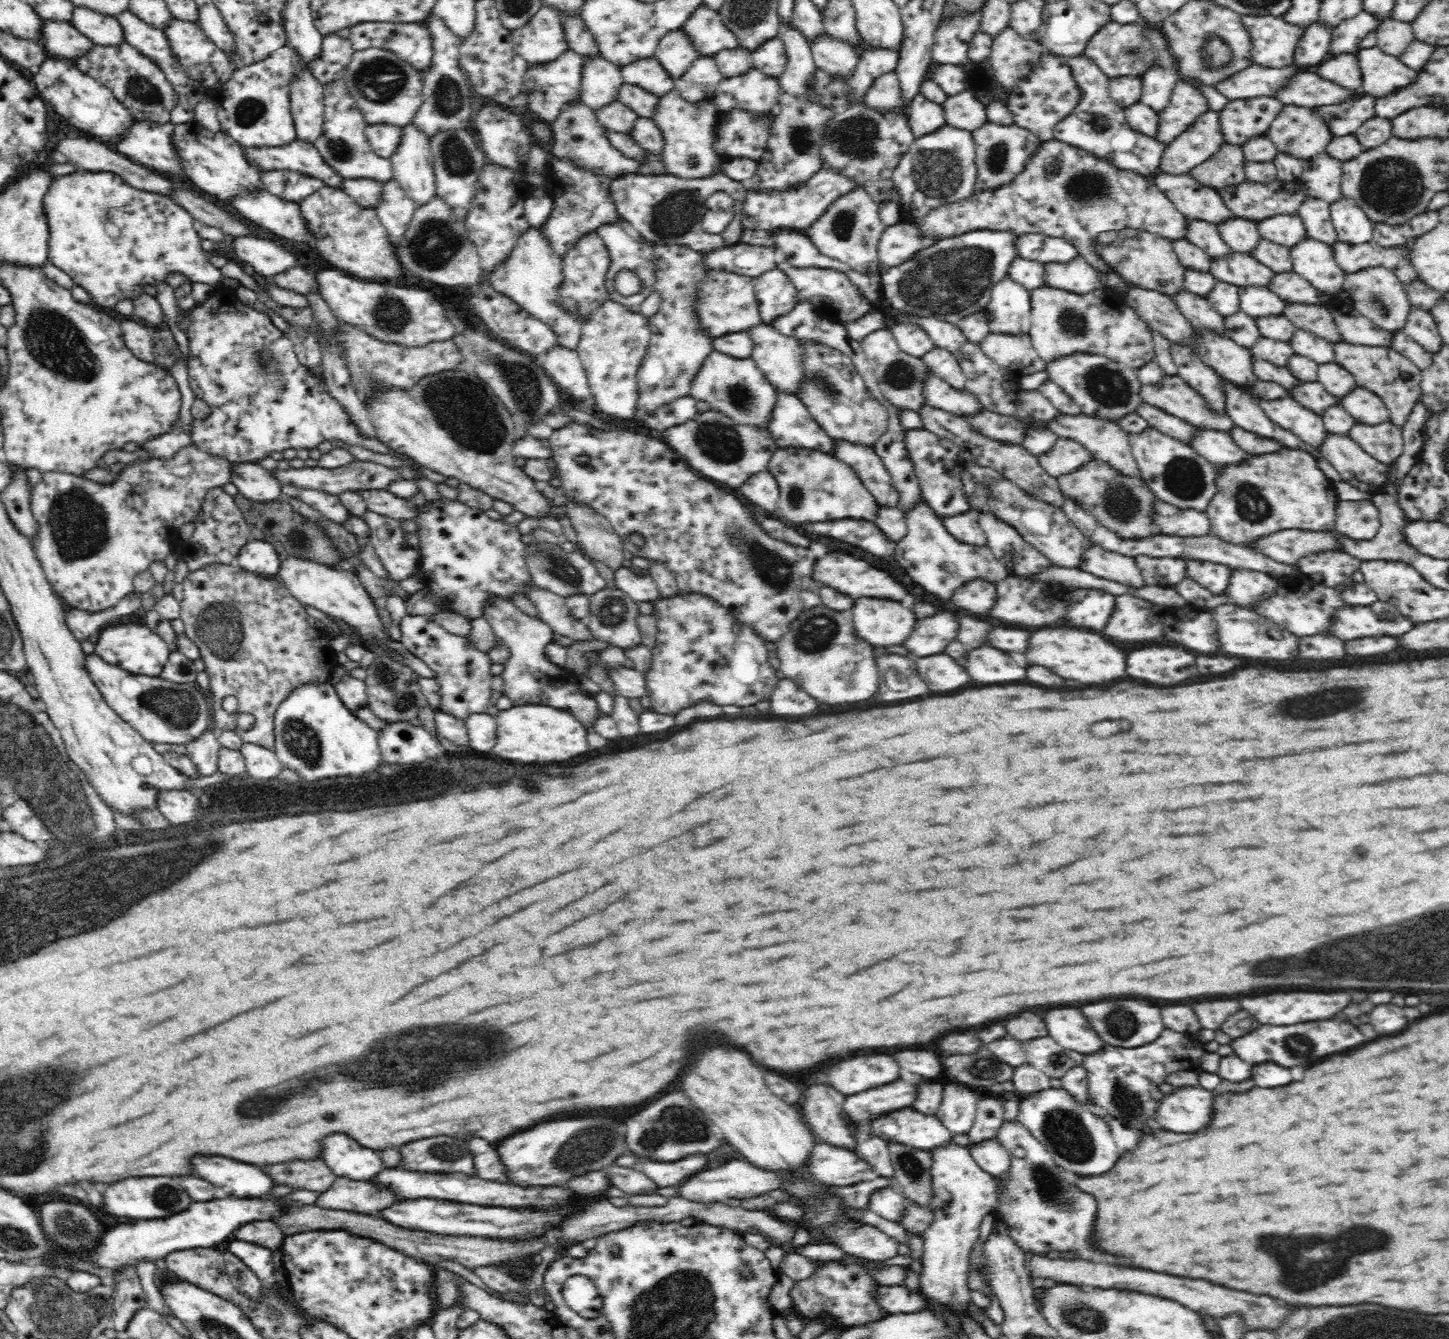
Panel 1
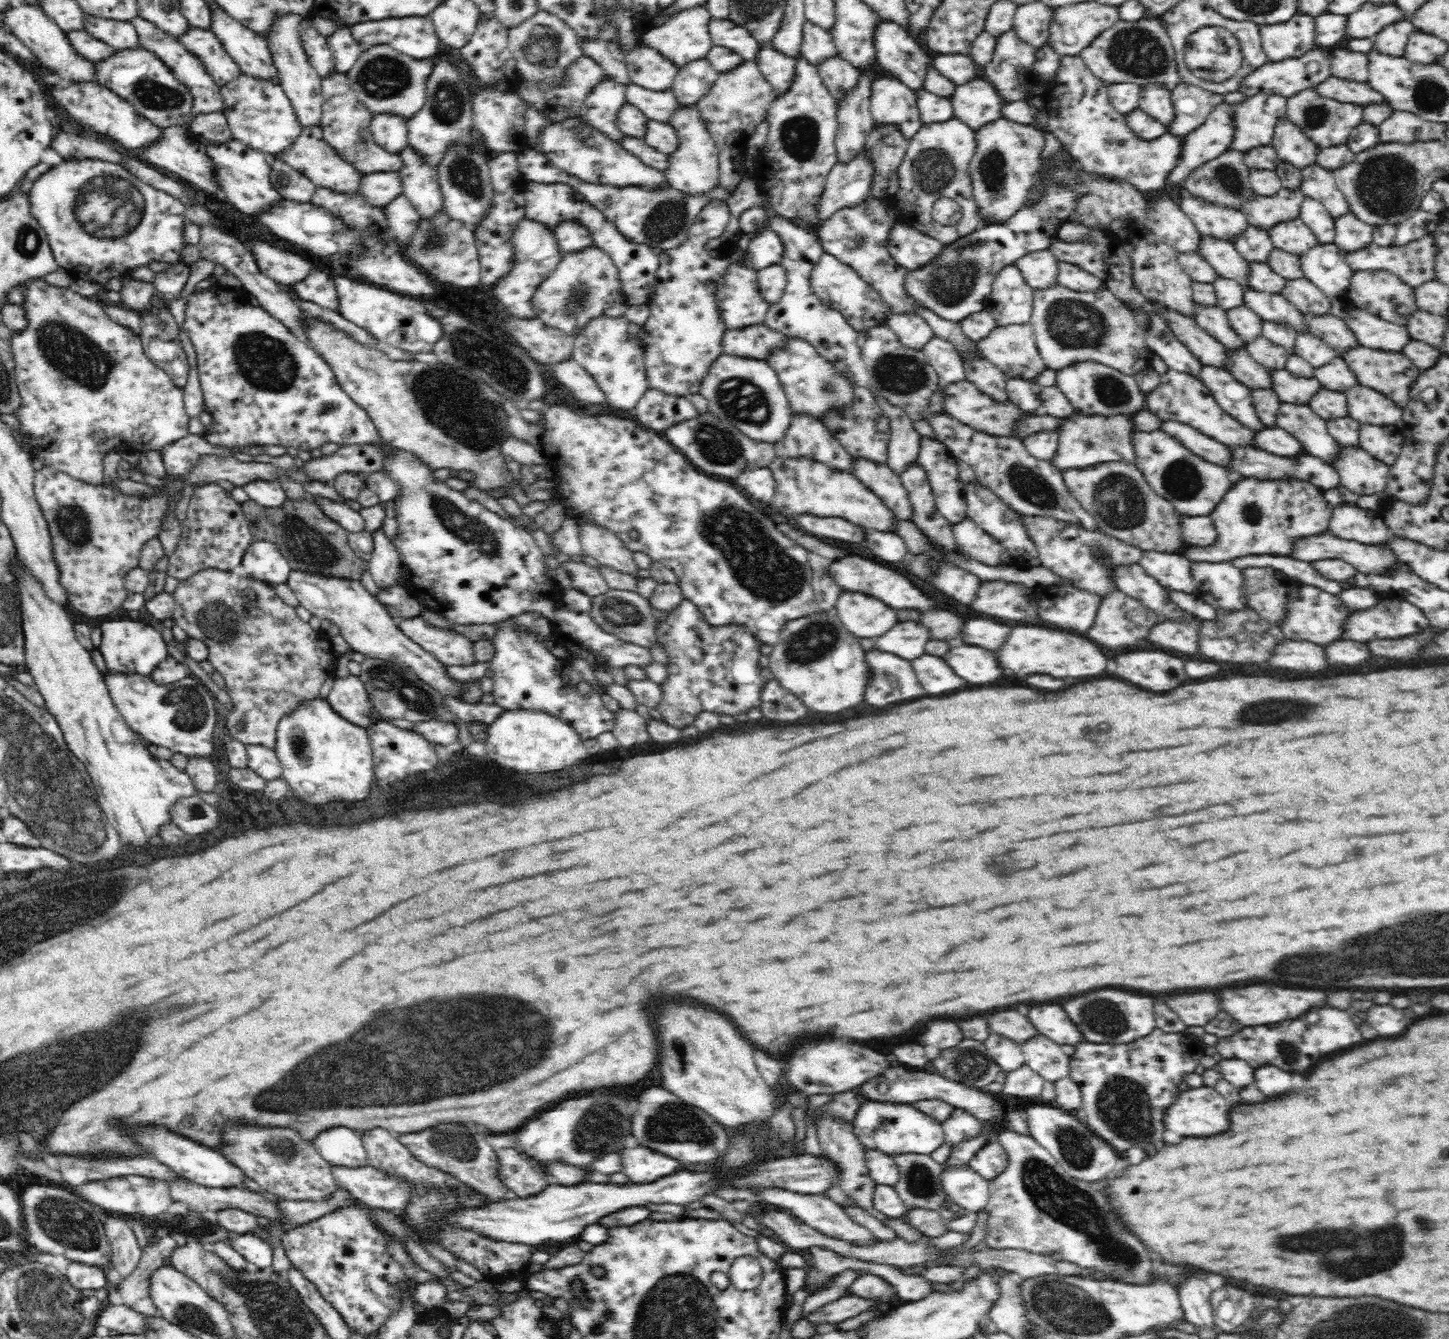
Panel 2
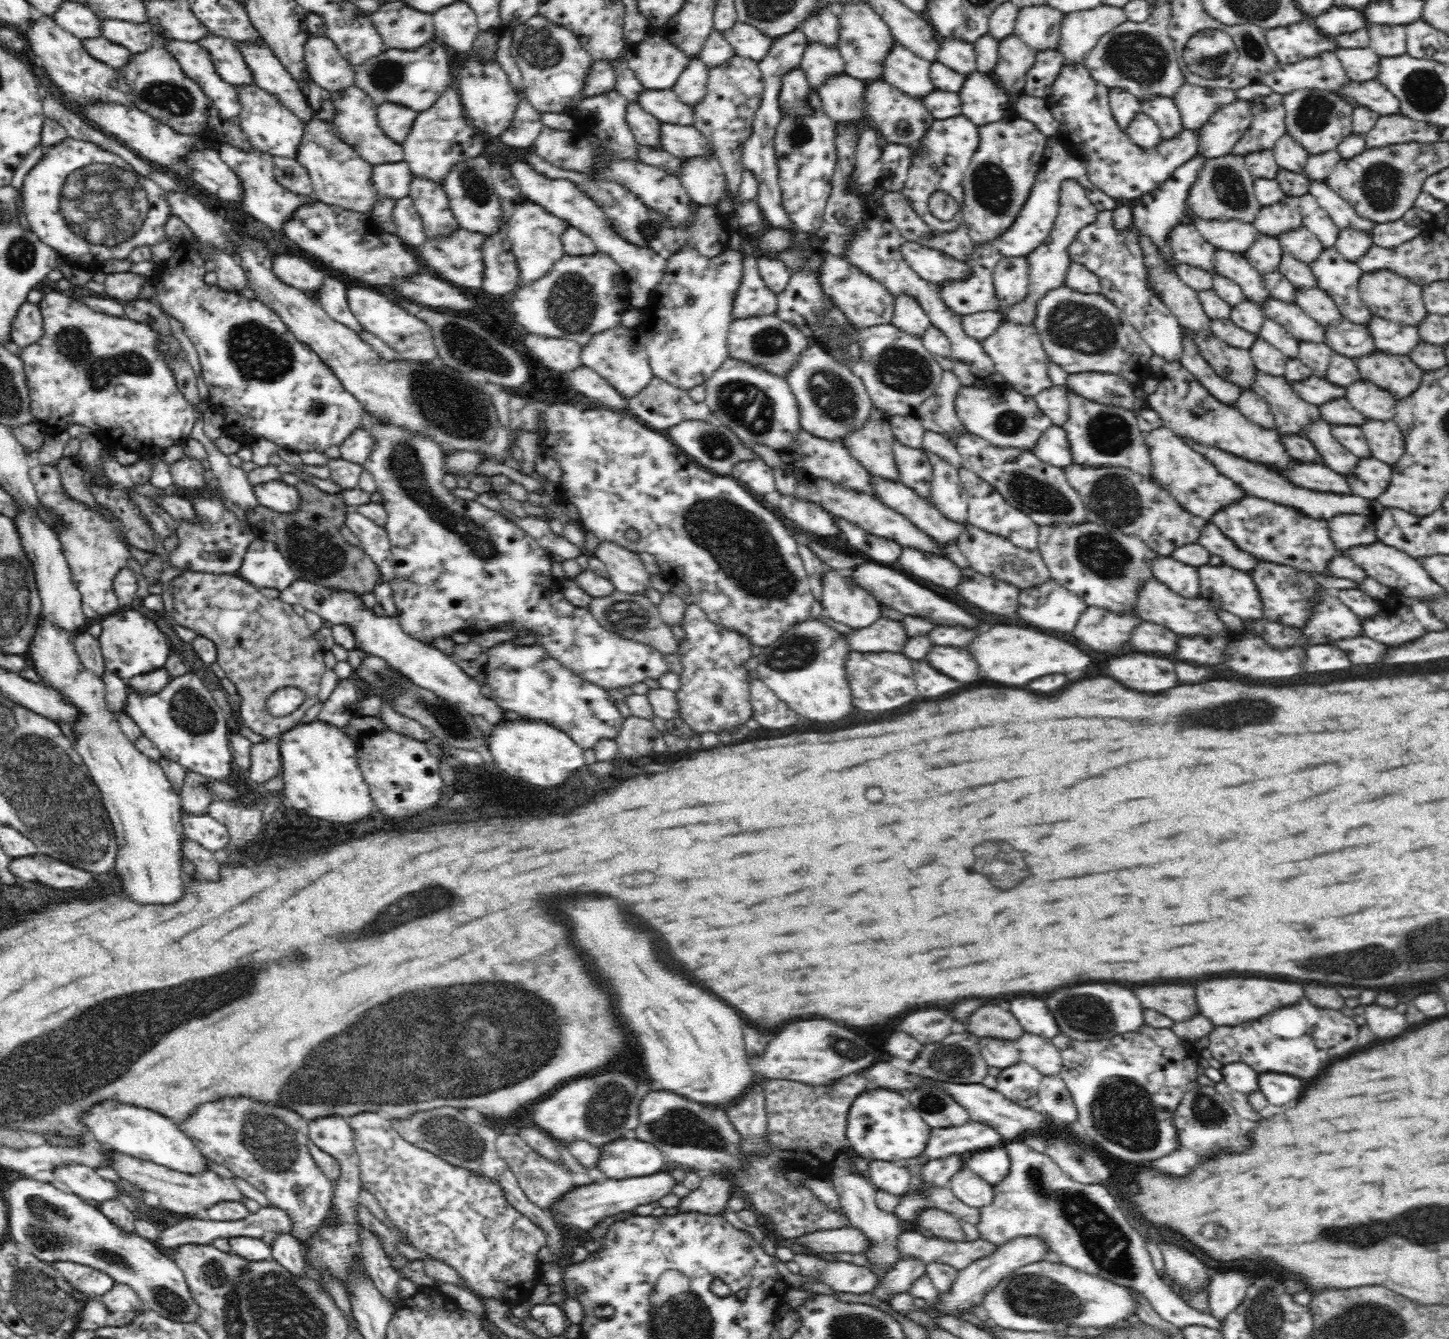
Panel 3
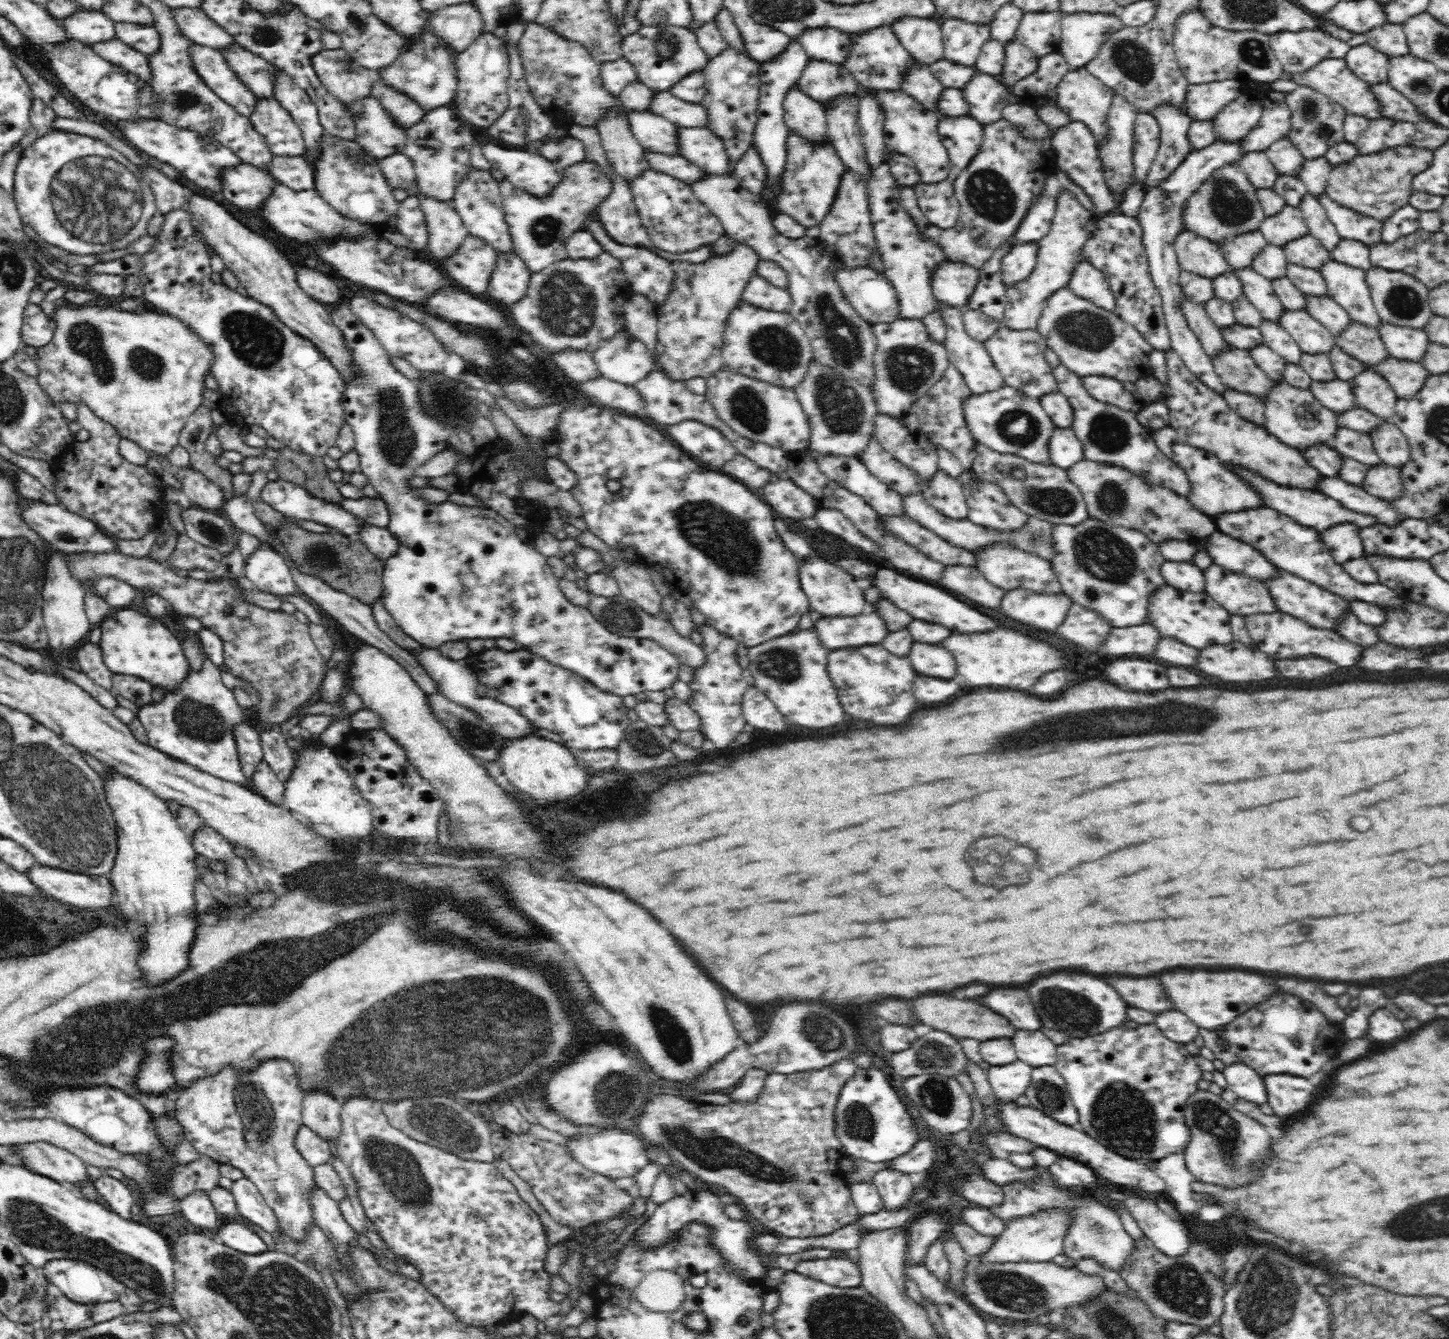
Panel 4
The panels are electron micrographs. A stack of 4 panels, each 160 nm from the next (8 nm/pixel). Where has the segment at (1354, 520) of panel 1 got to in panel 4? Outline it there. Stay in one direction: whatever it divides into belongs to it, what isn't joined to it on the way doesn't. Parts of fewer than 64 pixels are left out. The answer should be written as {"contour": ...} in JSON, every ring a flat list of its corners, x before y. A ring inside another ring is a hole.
{"contour":[[1348,522,1319,533,1319,537,1336,564,1345,565,1350,560,1364,556,1358,531,1358,527]]}

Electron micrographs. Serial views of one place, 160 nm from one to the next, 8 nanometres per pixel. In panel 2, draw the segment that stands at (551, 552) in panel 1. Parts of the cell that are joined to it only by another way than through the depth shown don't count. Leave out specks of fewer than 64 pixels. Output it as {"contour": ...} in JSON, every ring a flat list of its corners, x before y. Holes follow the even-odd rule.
{"contour":[[581,561,562,563,557,569,548,568,546,573,550,573,550,577,554,577,562,588,573,588,591,597,606,594,611,589,602,578,602,570]]}

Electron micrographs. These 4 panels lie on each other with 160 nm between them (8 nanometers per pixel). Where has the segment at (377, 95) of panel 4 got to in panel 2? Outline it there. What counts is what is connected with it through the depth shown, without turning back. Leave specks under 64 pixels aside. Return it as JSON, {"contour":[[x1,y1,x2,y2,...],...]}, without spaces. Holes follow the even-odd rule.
{"contour":[[394,113,375,114,370,126,374,140,383,149,400,153,408,147,407,118]]}

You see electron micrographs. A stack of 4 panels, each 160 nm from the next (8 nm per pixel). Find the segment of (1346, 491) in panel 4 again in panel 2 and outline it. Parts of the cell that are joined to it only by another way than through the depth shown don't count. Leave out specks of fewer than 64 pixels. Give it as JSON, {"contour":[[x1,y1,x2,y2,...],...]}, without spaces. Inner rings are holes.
{"contour":[[1256,447,1232,448,1232,451,1234,451,1234,460,1232,460,1231,470,1244,477,1254,477,1258,480,1310,482,1312,486,1320,488,1322,492,1328,488,1336,488,1336,486,1341,485,1340,477,1338,472,1332,468,1333,465,1312,455,1304,453,1297,457,1283,457]]}

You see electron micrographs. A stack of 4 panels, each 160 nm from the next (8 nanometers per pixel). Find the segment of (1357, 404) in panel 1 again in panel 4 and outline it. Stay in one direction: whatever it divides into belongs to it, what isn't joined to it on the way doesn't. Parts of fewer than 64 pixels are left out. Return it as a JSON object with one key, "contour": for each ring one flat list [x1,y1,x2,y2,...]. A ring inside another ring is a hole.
{"contour":[[1368,366,1349,381,1359,407,1387,419,1392,416,1399,398,1380,371]]}

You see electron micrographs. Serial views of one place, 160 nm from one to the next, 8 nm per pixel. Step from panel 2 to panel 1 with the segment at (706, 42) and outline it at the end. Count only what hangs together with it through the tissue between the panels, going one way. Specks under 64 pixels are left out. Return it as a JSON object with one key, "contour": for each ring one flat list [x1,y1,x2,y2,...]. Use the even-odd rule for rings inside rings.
{"contour":[[682,27,671,30,658,39,654,56,672,78,682,76,694,60,701,57,692,35]]}

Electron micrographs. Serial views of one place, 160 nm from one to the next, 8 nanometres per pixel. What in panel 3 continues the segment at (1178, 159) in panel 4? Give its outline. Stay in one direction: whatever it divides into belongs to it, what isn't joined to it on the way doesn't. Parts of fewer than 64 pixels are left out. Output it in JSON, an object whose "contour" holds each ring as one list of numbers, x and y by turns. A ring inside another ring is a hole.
{"contour":[[1156,96,1152,100,1140,102,1140,106,1140,112,1147,114,1158,123,1164,141,1172,141,1185,129,1182,115,1173,98]]}

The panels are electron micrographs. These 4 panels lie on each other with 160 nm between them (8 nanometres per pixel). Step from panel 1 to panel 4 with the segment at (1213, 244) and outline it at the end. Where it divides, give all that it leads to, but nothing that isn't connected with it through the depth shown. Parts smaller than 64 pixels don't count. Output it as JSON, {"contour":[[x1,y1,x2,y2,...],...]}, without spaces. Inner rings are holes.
{"contour":[[1252,268,1235,270,1241,278,1244,297,1259,311,1264,321,1280,322,1285,309,1275,294,1273,281]]}

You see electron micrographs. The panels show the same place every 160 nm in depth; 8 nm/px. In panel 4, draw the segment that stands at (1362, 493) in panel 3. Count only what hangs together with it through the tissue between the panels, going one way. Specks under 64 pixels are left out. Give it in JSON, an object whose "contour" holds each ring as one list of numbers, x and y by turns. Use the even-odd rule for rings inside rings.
{"contour":[[1384,463,1369,468,1364,488,1372,496,1385,501,1398,500,1405,494,1401,470]]}

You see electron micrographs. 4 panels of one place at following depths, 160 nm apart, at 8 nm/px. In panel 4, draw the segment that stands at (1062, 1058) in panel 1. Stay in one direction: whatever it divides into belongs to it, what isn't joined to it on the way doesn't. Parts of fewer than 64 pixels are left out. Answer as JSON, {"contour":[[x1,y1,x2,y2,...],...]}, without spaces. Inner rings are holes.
{"contour":[[1016,1030,1011,1038,1018,1058,1030,1066,1055,1064,1057,1044,1042,1030]]}

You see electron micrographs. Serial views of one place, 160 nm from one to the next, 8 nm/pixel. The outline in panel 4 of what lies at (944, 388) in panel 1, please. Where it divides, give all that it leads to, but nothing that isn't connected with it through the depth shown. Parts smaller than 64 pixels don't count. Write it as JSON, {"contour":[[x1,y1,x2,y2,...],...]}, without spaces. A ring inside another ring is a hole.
{"contour":[[1006,385,989,393,972,394,965,402,964,409,967,427,977,443,1000,454,1020,456,1034,464,1055,465,1049,447,1057,426,1039,399,1030,398,1019,392,1019,389]]}

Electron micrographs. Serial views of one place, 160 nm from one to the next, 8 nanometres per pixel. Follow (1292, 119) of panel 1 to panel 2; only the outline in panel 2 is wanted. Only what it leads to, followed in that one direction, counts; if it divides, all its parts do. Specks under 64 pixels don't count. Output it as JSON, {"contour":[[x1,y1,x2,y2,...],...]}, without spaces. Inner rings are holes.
{"contour":[[1286,118,1276,124,1271,146,1276,149,1279,162,1300,170,1313,166,1319,153,1302,131]]}

